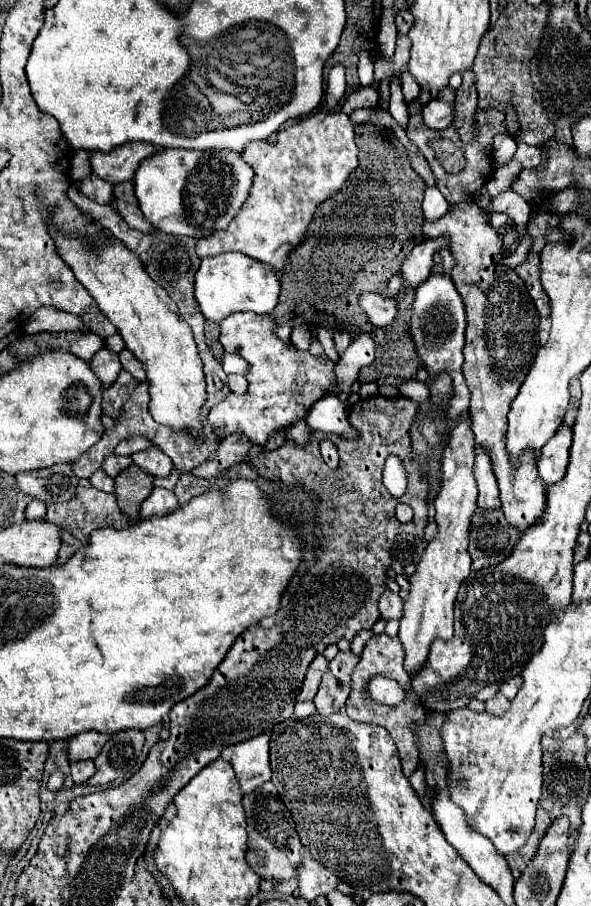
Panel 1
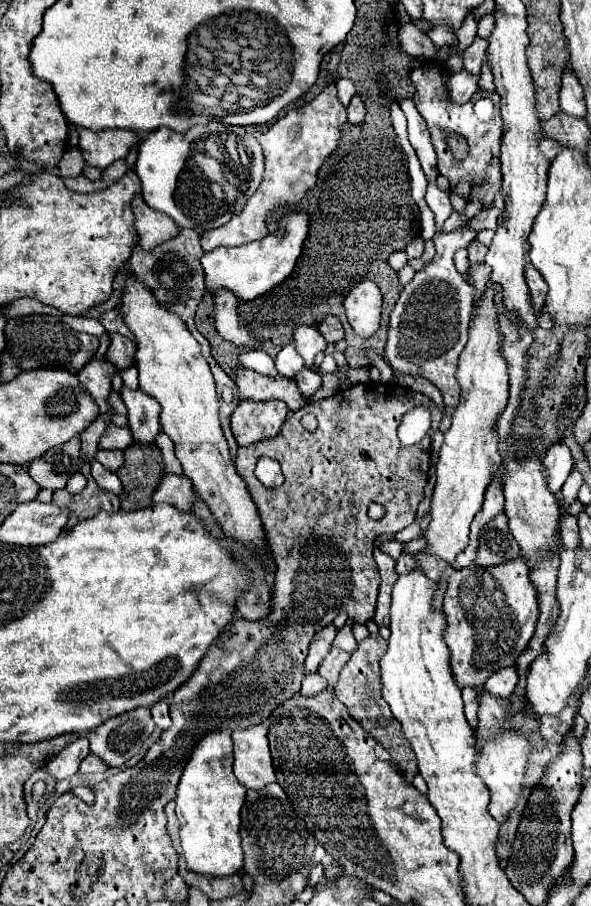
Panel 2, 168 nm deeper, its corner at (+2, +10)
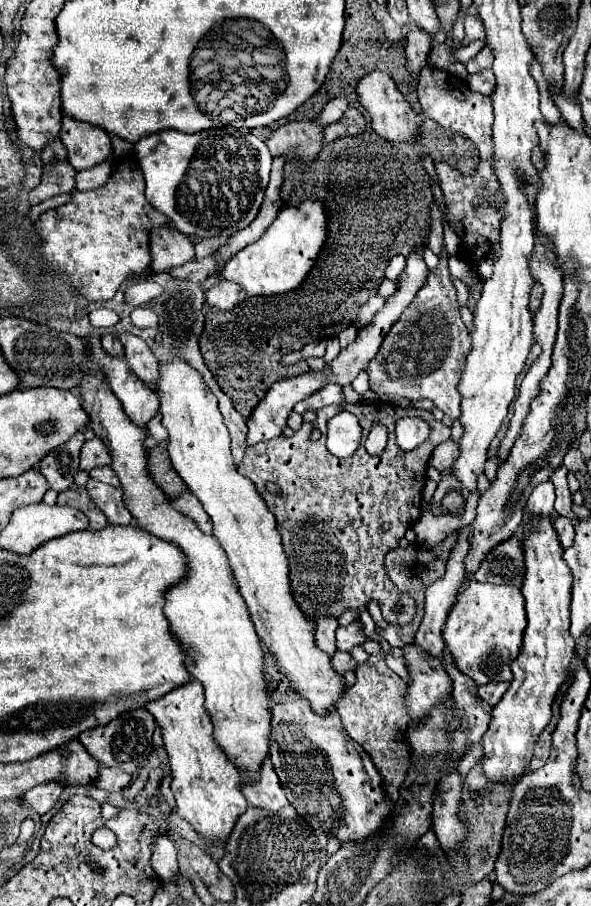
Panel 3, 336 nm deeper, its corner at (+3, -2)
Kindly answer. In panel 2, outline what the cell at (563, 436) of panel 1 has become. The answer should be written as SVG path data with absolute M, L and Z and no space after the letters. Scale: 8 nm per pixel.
M555 442L545 458L543 458L543 466L545 466L545 472L549 474L547 482L549 482L549 490L553 494L557 494L561 490L561 486L565 484L569 472L573 470L573 456L567 448L565 442Z

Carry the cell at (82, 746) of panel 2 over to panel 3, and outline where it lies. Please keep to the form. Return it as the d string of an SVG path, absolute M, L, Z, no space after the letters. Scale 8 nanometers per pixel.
M46 782L40 786L34 786L32 790L28 790L22 796L22 804L26 808L30 808L34 814L46 814L48 810L52 810L52 806L58 802L60 794L64 790L62 782Z

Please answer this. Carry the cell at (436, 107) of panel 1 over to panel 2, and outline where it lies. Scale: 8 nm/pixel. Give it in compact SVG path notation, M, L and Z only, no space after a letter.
M461 70L459 74L453 74L447 78L447 94L449 100L455 104L465 104L477 90L477 78L471 76L469 72Z

